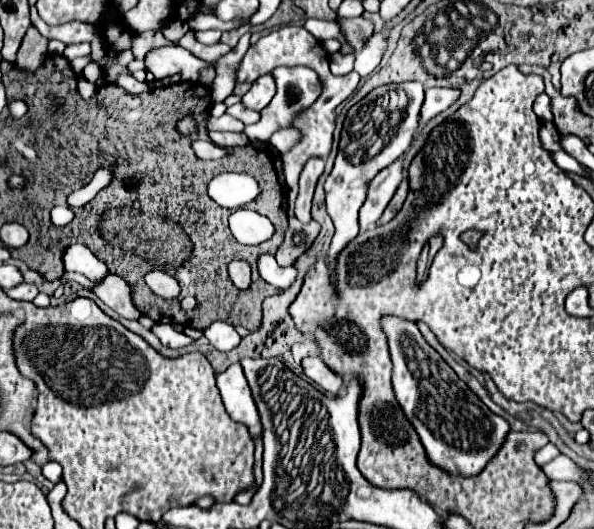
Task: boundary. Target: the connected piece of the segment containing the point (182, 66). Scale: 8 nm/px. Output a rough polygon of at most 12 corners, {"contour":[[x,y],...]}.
{"contour":[[182,46],[152,48],[146,70],[156,80],[182,74],[196,82],[208,62]]}

